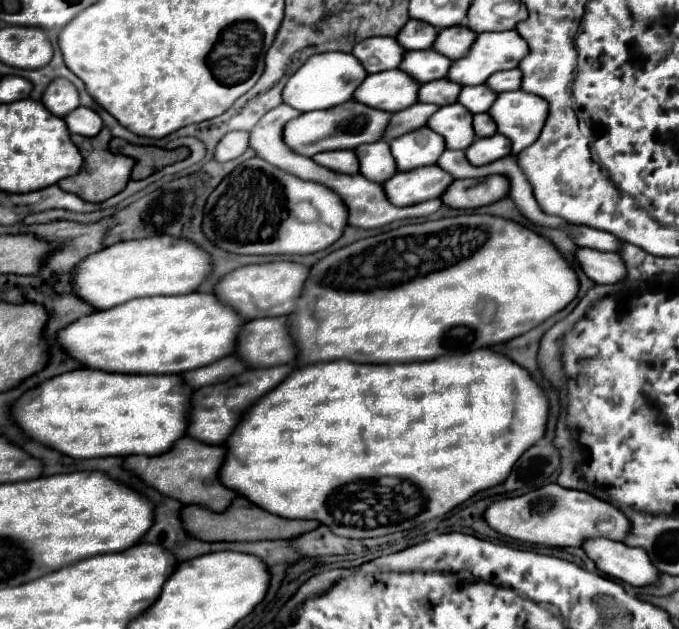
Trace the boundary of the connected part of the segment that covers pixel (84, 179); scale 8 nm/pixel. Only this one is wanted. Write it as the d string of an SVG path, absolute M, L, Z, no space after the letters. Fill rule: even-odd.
M102 128L98 136L94 136L92 140L88 140L86 136L72 136L72 142L76 144L76 148L80 150L80 154L84 156L84 164L80 168L80 172L76 176L64 178L58 182L58 186L66 192L74 192L78 196L82 196L82 200L88 202L104 202L108 198L112 198L114 194L122 192L124 186L130 180L130 172L134 166L134 160L130 156L120 156L120 154L112 154L108 150L108 142L110 142L110 130Z

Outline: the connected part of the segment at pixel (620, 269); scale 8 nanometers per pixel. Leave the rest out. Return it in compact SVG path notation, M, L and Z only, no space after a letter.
M580 248L576 252L576 258L586 276L592 278L596 284L616 284L626 278L624 260L616 252L598 252L592 248Z

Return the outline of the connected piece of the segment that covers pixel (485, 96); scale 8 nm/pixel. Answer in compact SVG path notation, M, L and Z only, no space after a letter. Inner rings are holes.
M486 84L464 86L458 96L458 102L464 104L472 114L488 112L488 108L494 104L494 100L496 100L496 92L492 88L486 88Z

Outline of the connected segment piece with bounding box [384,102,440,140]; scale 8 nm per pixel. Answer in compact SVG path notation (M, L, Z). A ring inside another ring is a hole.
M418 102L406 110L400 110L400 112L394 112L392 118L390 118L390 124L386 128L386 134L384 134L384 140L392 140L396 136L402 136L406 132L412 132L412 130L418 130L422 126L426 126L428 118L438 110L440 106L436 104L424 104L424 102Z

